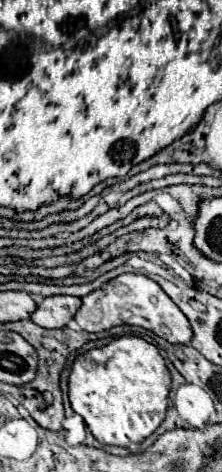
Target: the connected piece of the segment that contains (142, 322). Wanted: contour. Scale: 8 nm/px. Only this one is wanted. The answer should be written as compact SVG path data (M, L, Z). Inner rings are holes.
M124 273L108 281L104 287L88 293L82 297L82 307L74 315L74 321L90 333L106 331L114 325L136 325L144 327L158 337L170 341L170 343L190 343L192 329L184 313L176 307L176 303L160 289L158 283L148 279L140 273Z

